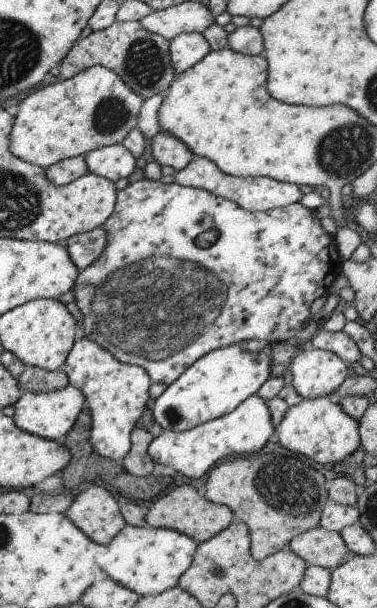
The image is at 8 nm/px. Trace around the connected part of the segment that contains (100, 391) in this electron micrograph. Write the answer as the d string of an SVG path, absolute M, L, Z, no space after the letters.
M86 338L74 341L61 369L68 377L68 385L77 386L85 396L91 416L90 444L103 457L121 461L130 448L130 433L135 429L143 409L151 398L147 389L151 384L147 372L138 365L124 364L97 342Z

